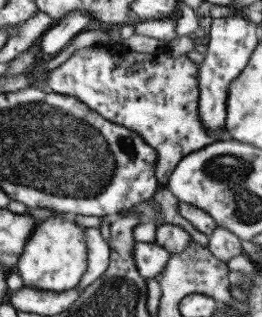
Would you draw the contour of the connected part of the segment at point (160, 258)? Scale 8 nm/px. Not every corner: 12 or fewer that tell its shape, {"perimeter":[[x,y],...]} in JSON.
{"perimeter":[[136,242],[132,252],[145,279],[157,278],[170,253],[155,242]]}

